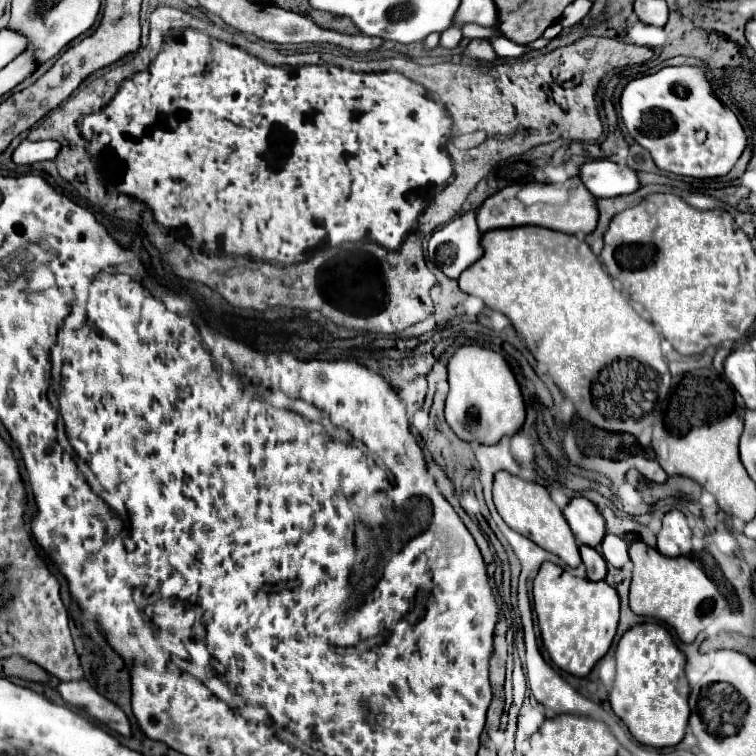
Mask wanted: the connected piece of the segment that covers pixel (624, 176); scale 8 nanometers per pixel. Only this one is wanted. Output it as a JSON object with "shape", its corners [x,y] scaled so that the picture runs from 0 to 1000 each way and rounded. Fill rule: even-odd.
{"shape":[[[778,212],[765,228],[770,243],[786,262],[810,262],[844,251],[844,235],[836,222],[817,222],[807,212]]]}

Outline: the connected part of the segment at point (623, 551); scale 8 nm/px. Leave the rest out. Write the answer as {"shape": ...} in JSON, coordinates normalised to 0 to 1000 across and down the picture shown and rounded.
{"shape":[[[802,706],[796,720],[794,720],[794,730],[799,735],[799,741],[812,749],[812,751],[825,751],[831,746],[831,722],[825,714],[820,714],[812,706]]]}

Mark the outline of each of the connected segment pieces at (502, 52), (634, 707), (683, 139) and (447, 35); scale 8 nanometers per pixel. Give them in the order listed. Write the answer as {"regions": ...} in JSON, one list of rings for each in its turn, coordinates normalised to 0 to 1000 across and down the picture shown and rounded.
{"regions":[[[[651,48],[651,50],[646,50],[646,53],[648,53],[653,69],[656,69],[659,74],[664,74],[664,77],[688,77],[688,74],[693,74],[693,71],[698,69],[696,61],[680,58],[677,53],[669,53],[667,48]]],[[[844,825],[820,844],[807,934],[847,984],[881,989],[894,987],[905,976],[910,963],[913,915],[905,881],[907,868],[899,862],[886,836],[873,825]]],[[[915,87],[876,90],[868,98],[831,108],[820,127],[820,156],[836,185],[860,201],[865,217],[873,225],[889,228],[894,233],[915,235],[960,233],[987,193],[987,177],[971,148],[952,138],[952,132],[942,124],[942,116],[931,103],[931,95]]],[[[598,34],[598,37],[593,37],[593,40],[585,45],[582,61],[587,61],[587,63],[606,63],[608,53],[611,53],[608,37],[606,37],[606,34]]]]}

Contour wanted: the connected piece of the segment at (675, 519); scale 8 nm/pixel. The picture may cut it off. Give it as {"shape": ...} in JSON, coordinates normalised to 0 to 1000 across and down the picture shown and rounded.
{"shape":[[[886,675],[876,685],[876,701],[870,704],[870,730],[878,735],[907,735],[915,730],[915,704],[907,693],[907,683],[899,675]]]}

